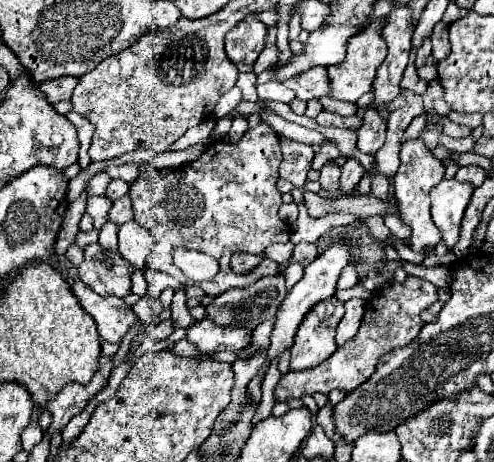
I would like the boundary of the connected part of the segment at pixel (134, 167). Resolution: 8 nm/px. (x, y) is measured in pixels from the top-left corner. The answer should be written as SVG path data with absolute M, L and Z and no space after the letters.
M122 164L120 166L110 166L104 169L112 179L123 179L131 184L140 175L139 166L137 164Z

